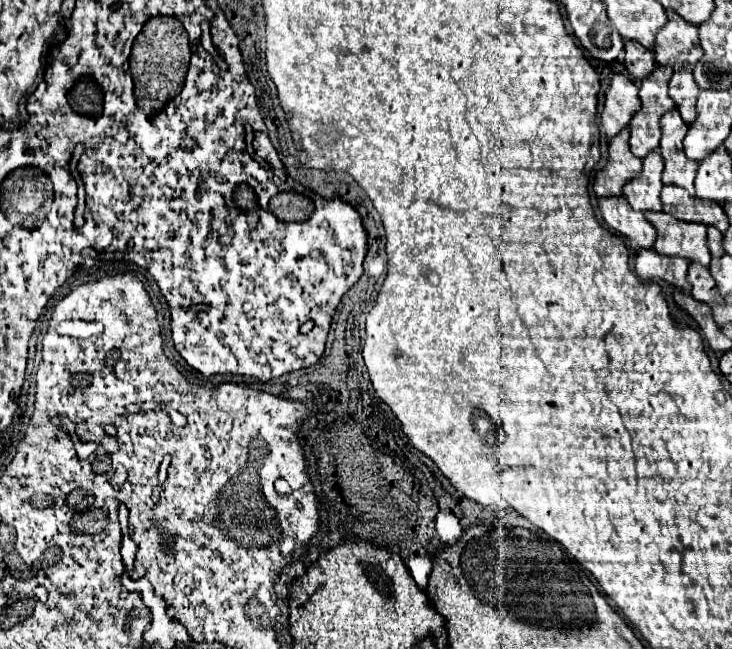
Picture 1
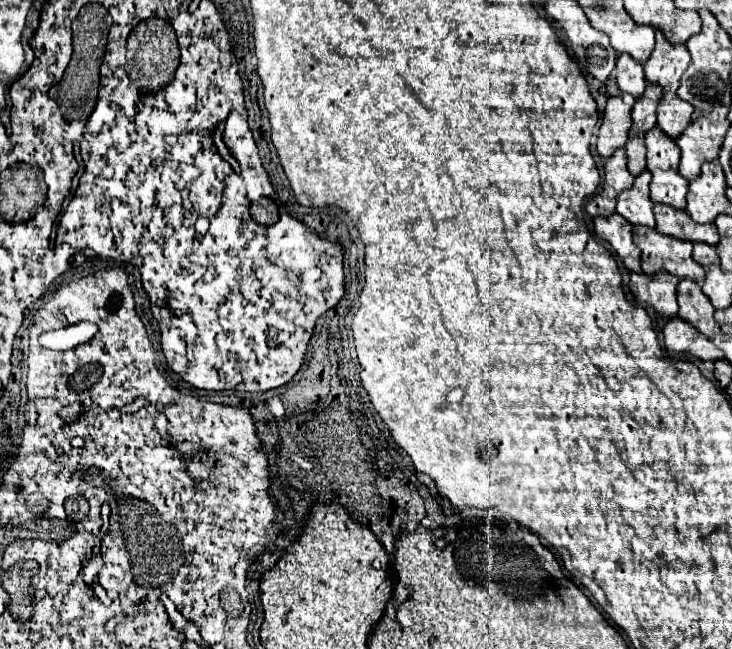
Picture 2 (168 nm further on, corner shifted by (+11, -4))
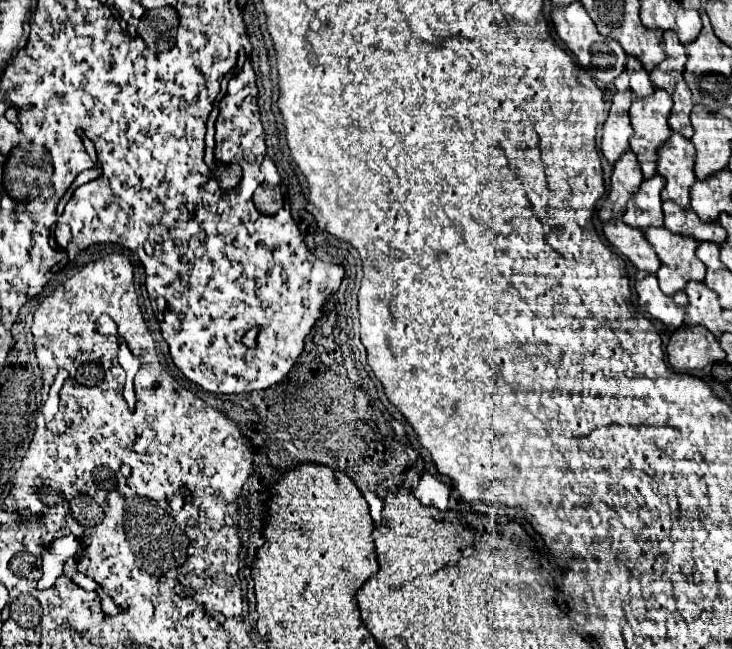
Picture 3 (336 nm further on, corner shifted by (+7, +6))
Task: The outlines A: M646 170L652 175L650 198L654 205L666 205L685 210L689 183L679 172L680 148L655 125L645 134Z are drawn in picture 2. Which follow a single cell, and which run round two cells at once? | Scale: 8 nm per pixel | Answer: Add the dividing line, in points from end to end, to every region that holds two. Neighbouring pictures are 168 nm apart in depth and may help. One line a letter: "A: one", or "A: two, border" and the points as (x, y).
A: one

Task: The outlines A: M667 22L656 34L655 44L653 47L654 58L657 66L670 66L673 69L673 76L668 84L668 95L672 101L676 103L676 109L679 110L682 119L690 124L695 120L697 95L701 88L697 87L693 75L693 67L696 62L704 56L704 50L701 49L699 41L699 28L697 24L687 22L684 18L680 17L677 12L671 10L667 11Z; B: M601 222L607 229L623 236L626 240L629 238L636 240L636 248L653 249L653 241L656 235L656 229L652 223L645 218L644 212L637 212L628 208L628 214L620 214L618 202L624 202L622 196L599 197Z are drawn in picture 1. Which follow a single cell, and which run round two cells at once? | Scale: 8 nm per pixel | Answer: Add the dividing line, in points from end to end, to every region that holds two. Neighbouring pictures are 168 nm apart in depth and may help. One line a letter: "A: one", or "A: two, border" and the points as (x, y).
A: one
B: one

